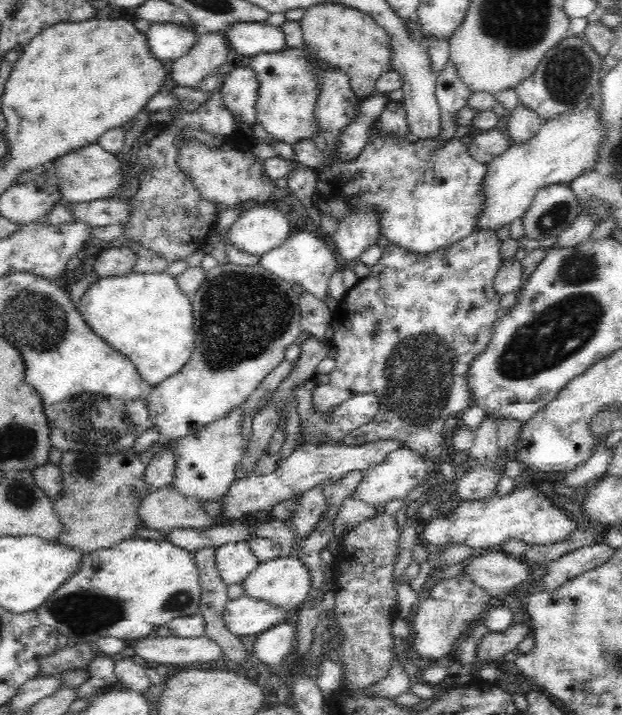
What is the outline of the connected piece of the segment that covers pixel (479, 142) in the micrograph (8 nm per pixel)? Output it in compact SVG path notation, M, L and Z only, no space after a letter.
M500 127L489 131L481 131L467 147L468 153L474 157L474 160L487 165L498 158L511 145L507 133Z

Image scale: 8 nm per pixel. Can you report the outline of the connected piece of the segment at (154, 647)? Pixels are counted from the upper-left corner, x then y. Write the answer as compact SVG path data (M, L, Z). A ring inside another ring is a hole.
M206 635L194 638L150 636L139 639L132 647L134 659L150 665L179 667L209 664L223 656L220 645Z

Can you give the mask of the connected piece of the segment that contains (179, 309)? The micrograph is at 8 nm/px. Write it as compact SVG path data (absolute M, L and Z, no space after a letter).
M132 271L126 275L99 278L82 296L78 310L96 335L132 361L148 386L156 386L165 378L176 374L190 360L195 348L196 334L190 297L180 291L175 278L166 271L154 274Z

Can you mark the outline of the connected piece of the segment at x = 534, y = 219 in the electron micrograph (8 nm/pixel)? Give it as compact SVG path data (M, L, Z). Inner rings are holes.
M569 185L540 188L521 217L524 237L534 240L556 238L578 216L579 202Z

